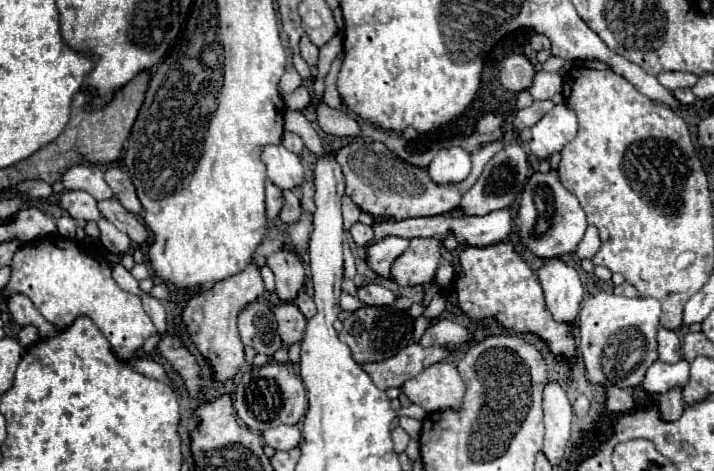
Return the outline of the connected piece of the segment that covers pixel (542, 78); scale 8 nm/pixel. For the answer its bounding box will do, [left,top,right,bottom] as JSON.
[529,71,563,101]

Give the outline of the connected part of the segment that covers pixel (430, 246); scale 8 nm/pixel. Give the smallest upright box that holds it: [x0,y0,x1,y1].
[391,239,439,285]

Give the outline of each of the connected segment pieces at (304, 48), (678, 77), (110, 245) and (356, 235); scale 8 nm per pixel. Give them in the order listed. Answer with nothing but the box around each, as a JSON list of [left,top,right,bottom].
[[299,35,319,65],[657,71,697,91],[97,219,131,255],[349,223,373,247]]

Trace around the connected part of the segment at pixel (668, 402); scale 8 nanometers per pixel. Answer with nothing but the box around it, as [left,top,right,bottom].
[659,387,683,421]

